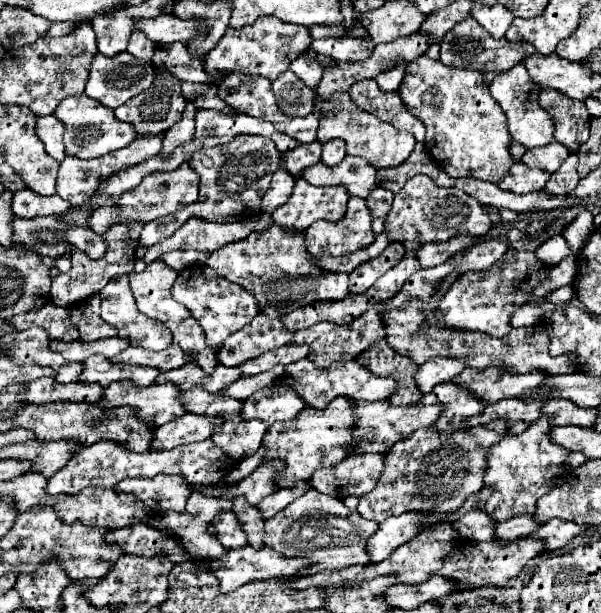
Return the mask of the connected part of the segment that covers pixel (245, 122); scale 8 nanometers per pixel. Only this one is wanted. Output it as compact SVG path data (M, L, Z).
M198 110L194 120L196 120L196 132L194 132L192 140L186 142L186 150L182 152L182 154L186 154L186 158L190 152L198 150L200 146L210 148L210 146L226 144L234 136L240 136L240 134L268 136L274 140L278 152L282 152L282 154L300 146L300 142L294 140L292 136L276 132L272 122L266 122L262 118L252 118L248 114L238 114L238 112L224 114L224 112L216 112L216 110Z

